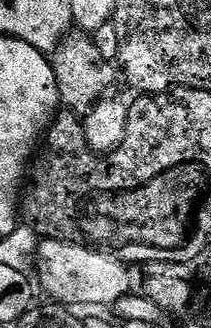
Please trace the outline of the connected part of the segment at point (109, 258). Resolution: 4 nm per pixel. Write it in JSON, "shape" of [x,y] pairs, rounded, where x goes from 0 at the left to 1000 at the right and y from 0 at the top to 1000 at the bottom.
{"shape":[[[194,729],[166,756],[166,814],[175,802],[171,860],[232,896],[237,915],[289,930],[351,930],[346,924],[507,924],[540,930],[550,918],[616,896],[630,851],[611,826],[569,802],[569,787],[502,771],[479,759],[379,753],[370,741],[303,741],[289,729]]]}

